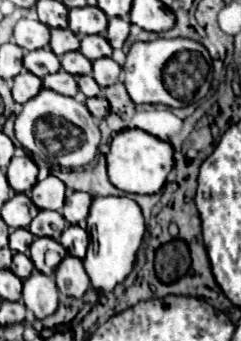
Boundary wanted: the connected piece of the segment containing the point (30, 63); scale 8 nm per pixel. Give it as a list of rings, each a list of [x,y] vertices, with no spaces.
[[[40,48],[24,54],[24,68],[38,78],[44,78],[46,74],[60,70],[60,60],[50,48]]]

